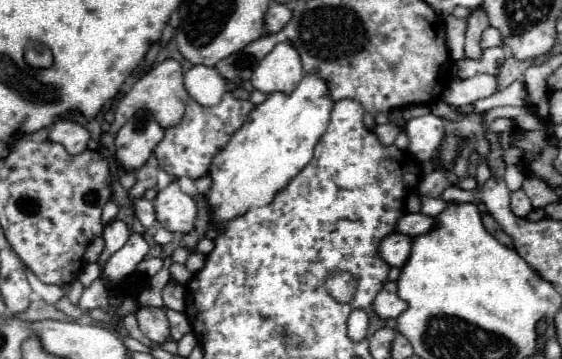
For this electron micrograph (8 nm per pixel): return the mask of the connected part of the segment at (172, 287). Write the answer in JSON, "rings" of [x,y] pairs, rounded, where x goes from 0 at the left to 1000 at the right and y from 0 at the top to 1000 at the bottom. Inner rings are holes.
{"rings":[[[302,777],[302,783],[295,788],[295,799],[288,805],[288,833],[292,833],[295,861],[327,866],[327,816],[331,816],[331,799],[320,794],[317,783]]]}

